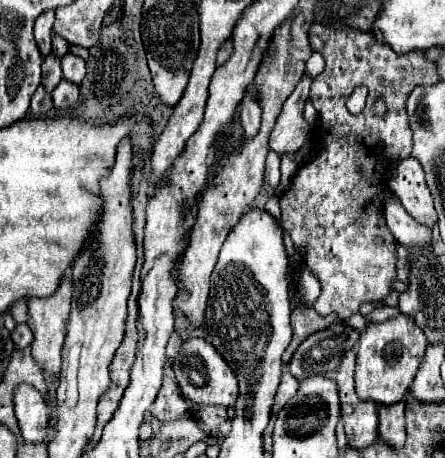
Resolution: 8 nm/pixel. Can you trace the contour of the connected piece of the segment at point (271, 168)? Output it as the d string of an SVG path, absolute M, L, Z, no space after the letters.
M268 152L266 156L266 170L264 170L264 180L266 184L276 190L280 186L280 156L276 152Z

